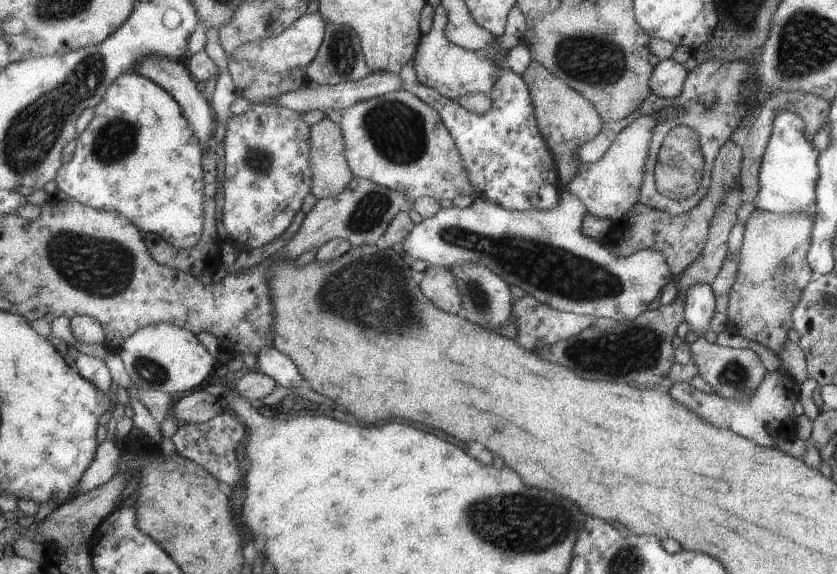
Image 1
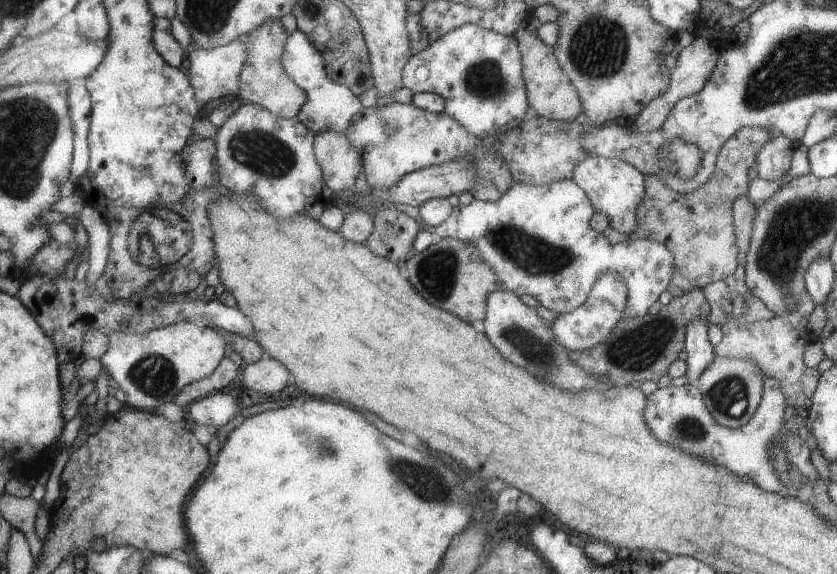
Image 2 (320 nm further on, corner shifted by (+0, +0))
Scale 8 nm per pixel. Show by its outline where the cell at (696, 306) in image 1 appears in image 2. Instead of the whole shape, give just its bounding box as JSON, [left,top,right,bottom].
[684,319,714,385]

